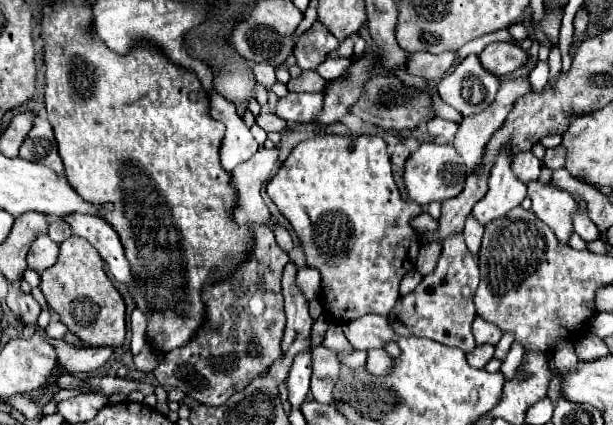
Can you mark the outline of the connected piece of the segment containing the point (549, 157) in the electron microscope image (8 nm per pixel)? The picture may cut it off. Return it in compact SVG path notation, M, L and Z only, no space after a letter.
M558 146L558 148L548 148L546 150L546 156L544 156L544 166L548 168L562 168L564 166L564 148Z

